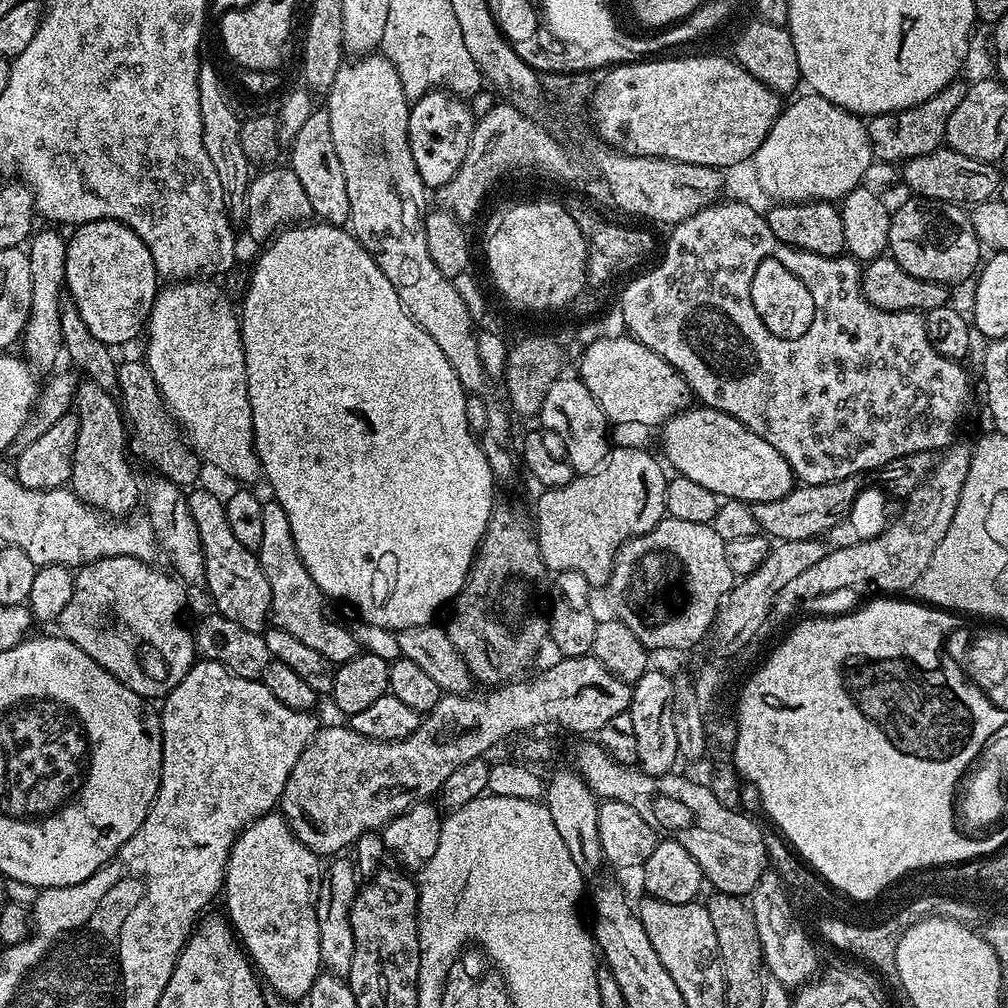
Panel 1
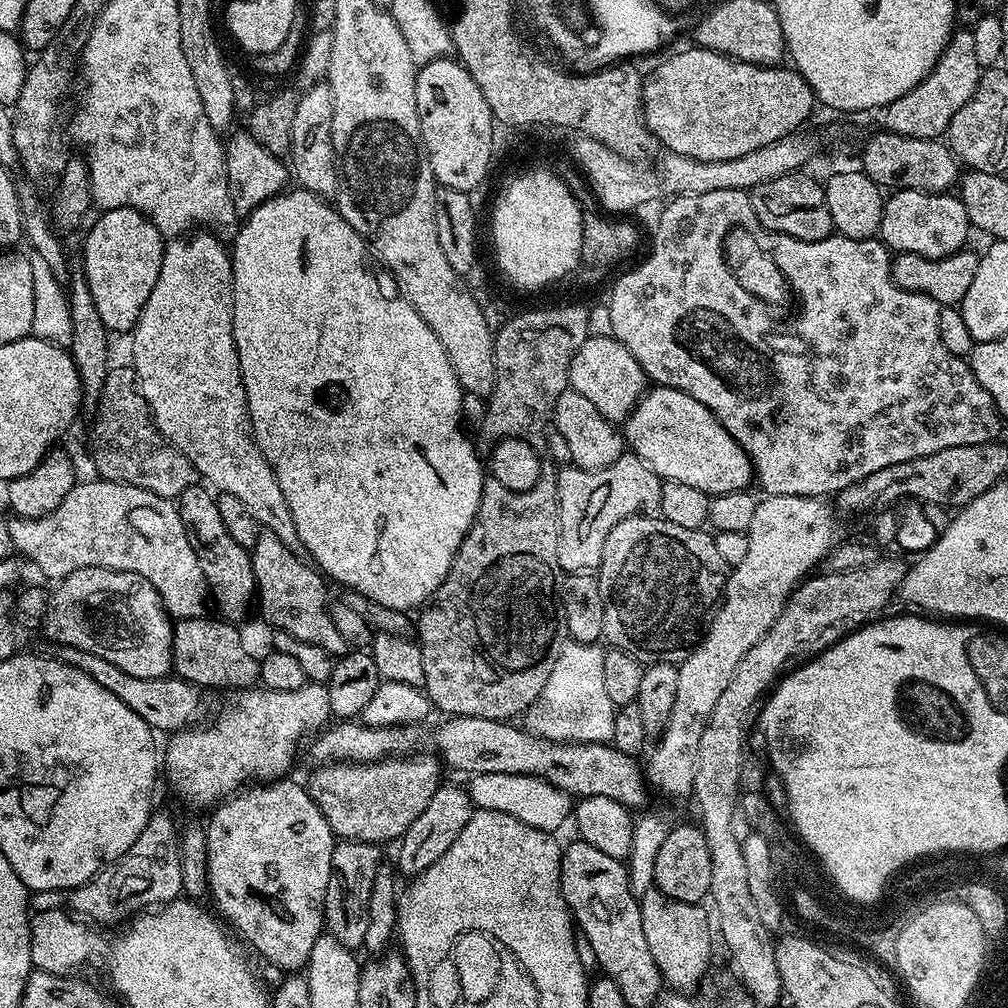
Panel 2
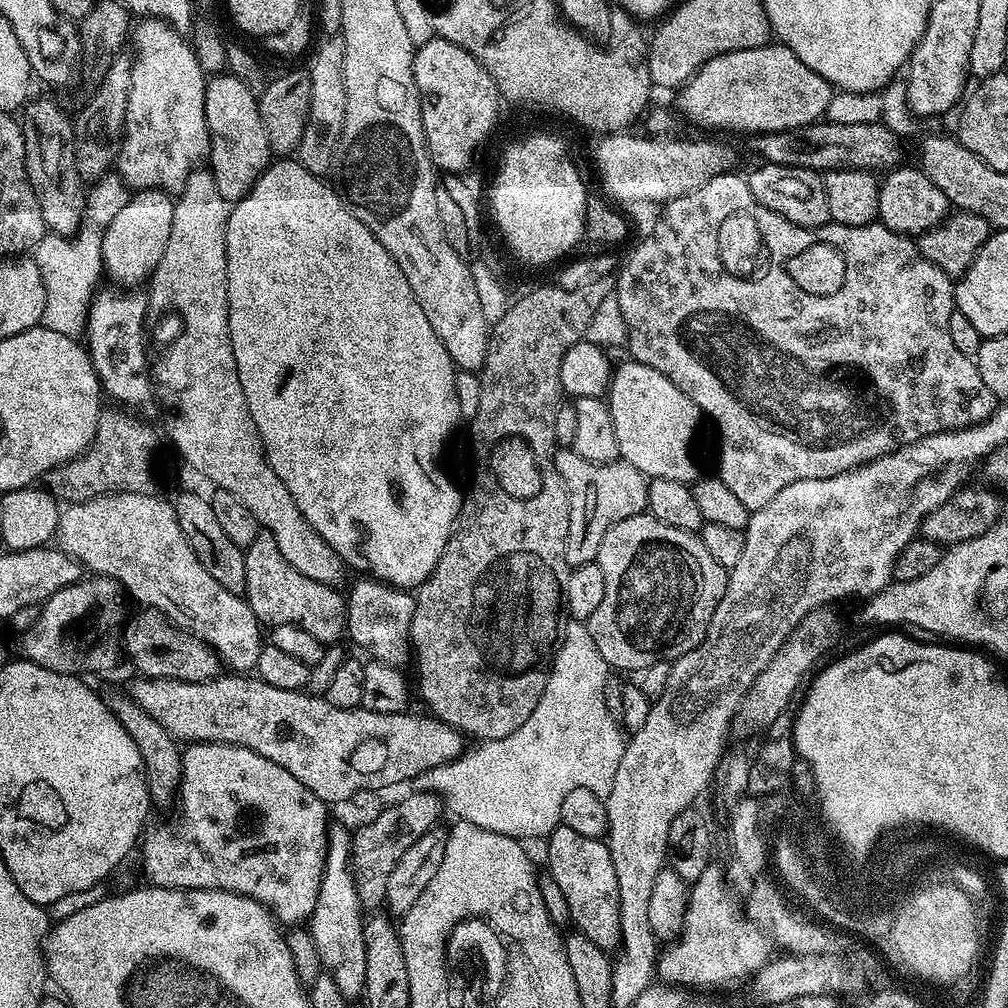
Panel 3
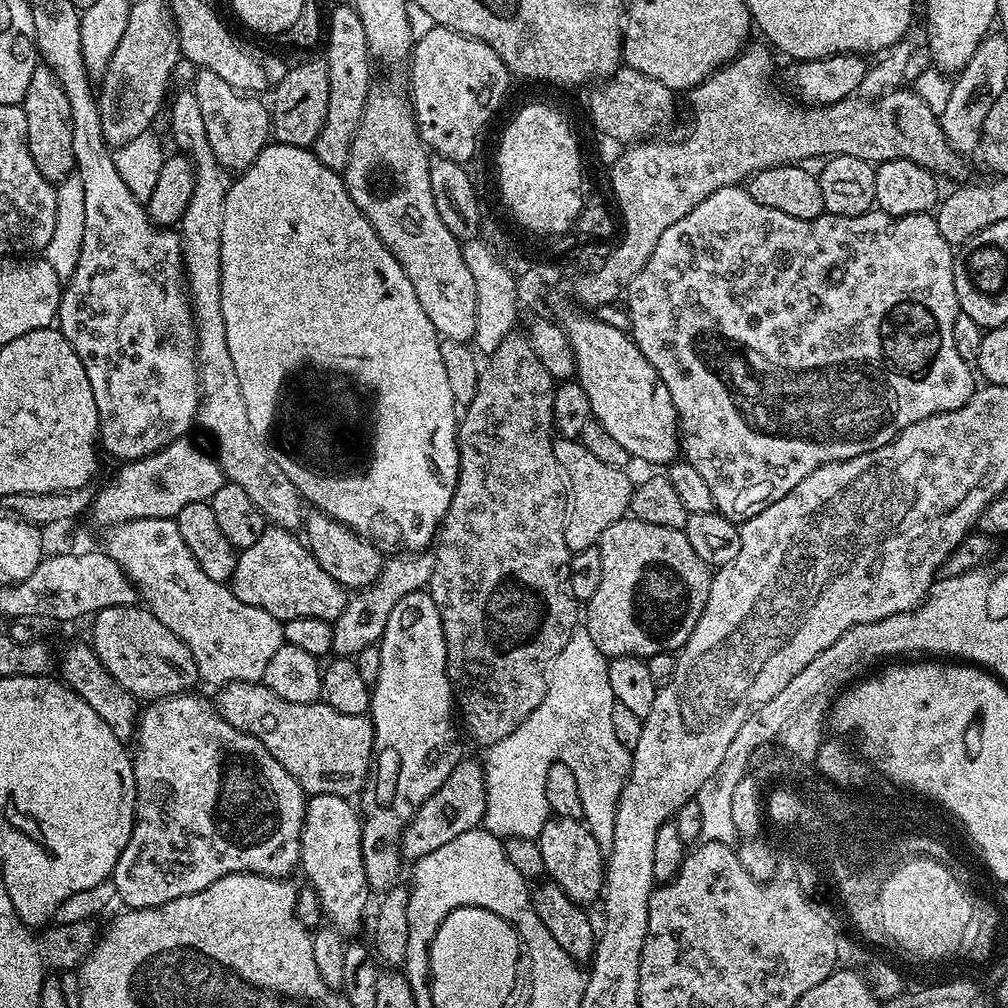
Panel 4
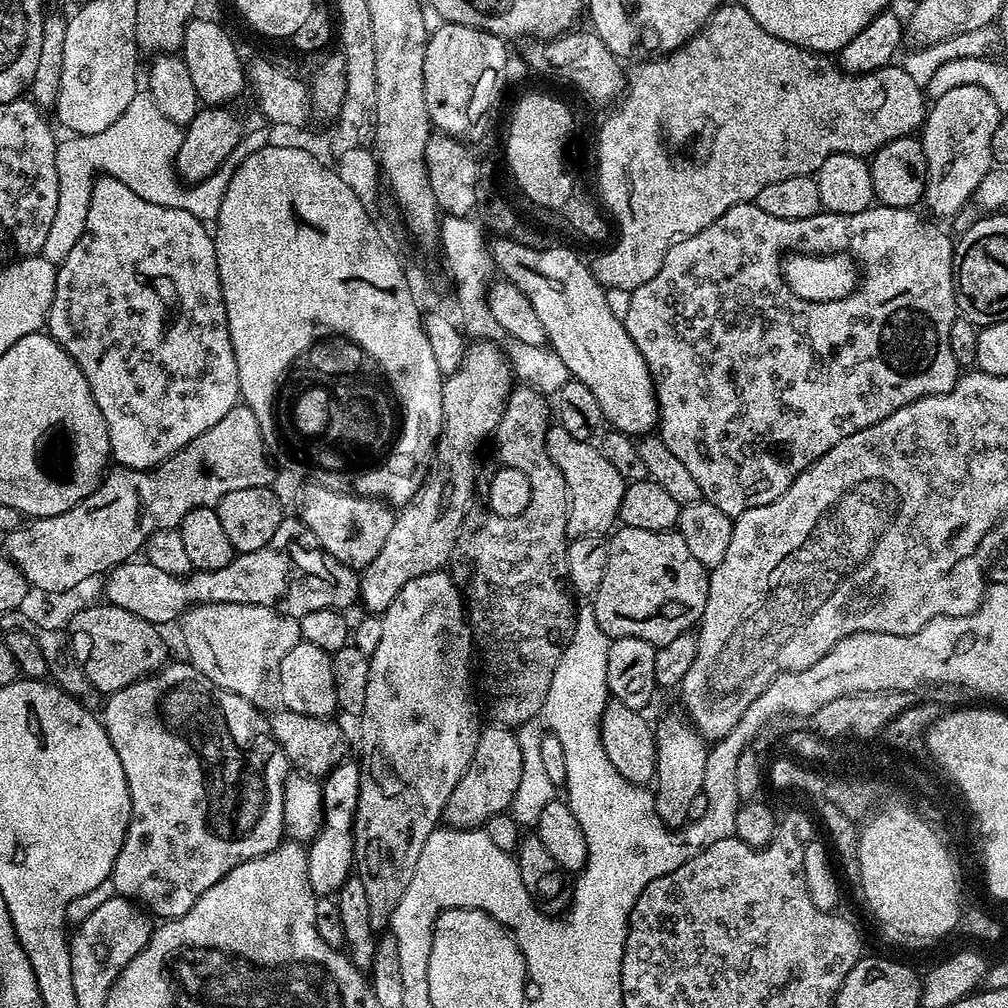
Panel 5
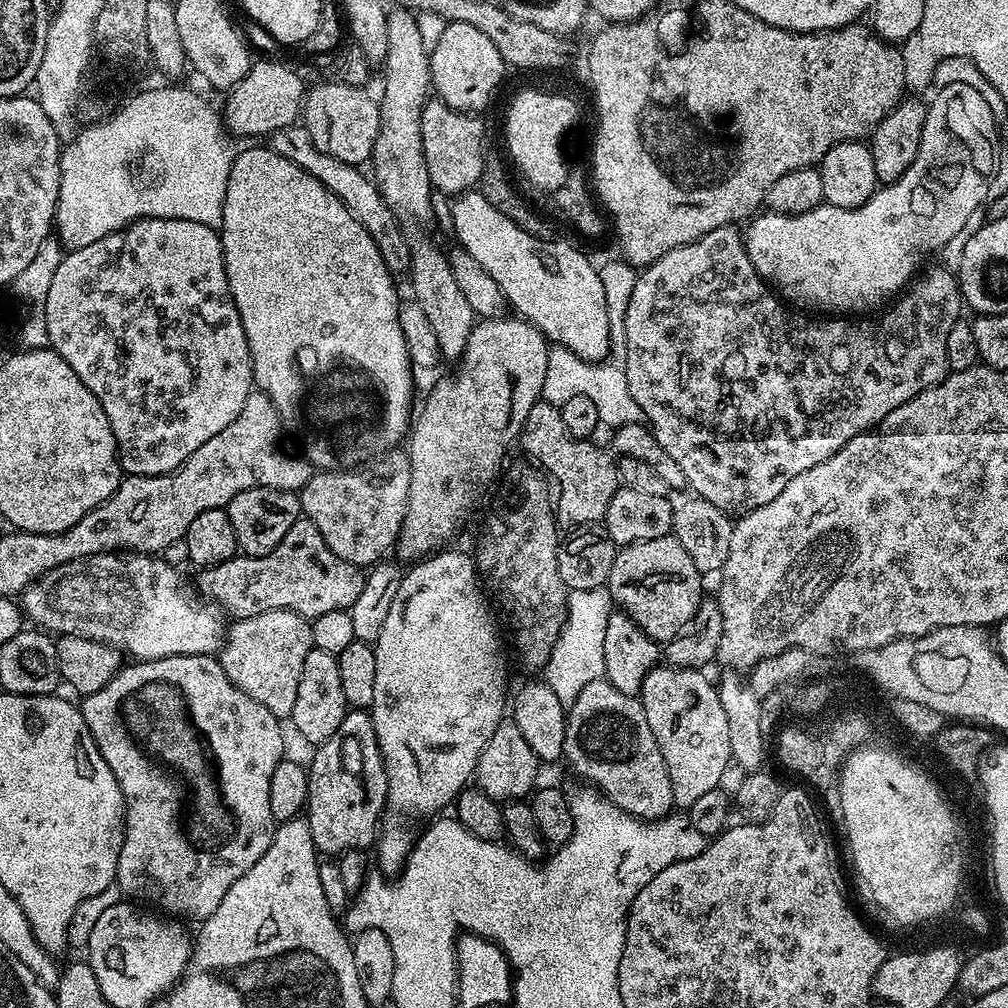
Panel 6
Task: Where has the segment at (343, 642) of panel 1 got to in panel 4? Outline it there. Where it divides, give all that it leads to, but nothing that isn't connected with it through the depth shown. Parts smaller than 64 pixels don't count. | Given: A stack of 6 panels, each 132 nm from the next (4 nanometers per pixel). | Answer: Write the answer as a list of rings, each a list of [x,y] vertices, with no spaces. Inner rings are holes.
[[[275,526],[265,527],[262,538],[237,555],[230,587],[246,606],[258,606],[258,610],[266,610],[266,614],[281,622],[294,618],[322,618],[334,622],[347,606],[349,597],[346,589],[337,580],[330,578],[322,566],[318,566],[307,543],[295,531]]]

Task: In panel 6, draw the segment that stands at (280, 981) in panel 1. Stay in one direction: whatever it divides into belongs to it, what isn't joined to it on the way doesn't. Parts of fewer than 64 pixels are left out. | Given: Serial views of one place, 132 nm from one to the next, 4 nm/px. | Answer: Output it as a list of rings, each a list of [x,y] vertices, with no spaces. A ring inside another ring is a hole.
[[[215,655],[167,656],[161,660],[132,662],[129,668],[128,665],[121,667],[120,671],[110,678],[110,682],[106,682],[106,686],[102,686],[102,690],[94,690],[94,694],[83,697],[82,703],[79,705],[79,710],[82,715],[84,715],[86,726],[90,726],[90,734],[94,738],[94,742],[98,746],[102,758],[106,758],[106,762],[118,782],[118,786],[122,790],[122,798],[124,799],[124,841],[122,842],[122,854],[118,858],[118,870],[116,871],[116,884],[121,893],[136,902],[145,900],[145,902],[148,903],[145,905],[151,906],[161,913],[171,914],[176,918],[183,918],[185,921],[196,920],[195,922],[203,922],[208,920],[210,914],[214,914],[214,910],[218,910],[222,898],[226,898],[226,890],[230,890],[230,886],[234,886],[234,882],[238,882],[238,878],[242,878],[242,874],[246,874],[246,870],[250,870],[250,866],[254,866],[254,862],[258,862],[258,858],[262,858],[262,854],[266,854],[266,850],[272,841],[274,821],[270,814],[270,778],[274,774],[274,766],[278,766],[278,762],[285,759],[286,756],[286,752],[284,752],[284,732],[280,729],[281,721],[274,714],[270,714],[270,710],[266,710],[266,706],[262,706],[262,702],[258,702],[254,698],[250,698],[250,694],[238,690],[238,686],[234,686],[234,682],[230,682],[230,678],[226,678],[219,659],[217,659]]]

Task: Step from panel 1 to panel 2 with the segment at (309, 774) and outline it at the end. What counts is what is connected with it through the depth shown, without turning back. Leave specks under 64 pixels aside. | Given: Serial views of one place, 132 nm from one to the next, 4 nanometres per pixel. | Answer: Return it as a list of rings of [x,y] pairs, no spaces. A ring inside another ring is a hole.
[[[412,754],[407,758],[385,758],[370,764],[333,762],[315,770],[306,787],[310,798],[322,810],[333,837],[365,840],[379,845],[380,840],[399,841],[404,831],[426,810],[430,798],[442,787],[442,764],[435,755]]]

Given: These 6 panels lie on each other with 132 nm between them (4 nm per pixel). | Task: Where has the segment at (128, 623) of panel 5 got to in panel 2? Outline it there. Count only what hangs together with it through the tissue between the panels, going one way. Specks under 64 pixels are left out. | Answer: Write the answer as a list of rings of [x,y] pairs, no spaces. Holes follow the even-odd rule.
[[[205,614],[189,620],[175,621],[172,629],[172,666],[175,675],[204,690],[243,690],[253,687],[260,679],[259,659],[248,653],[235,623],[223,618],[211,620],[210,616]]]

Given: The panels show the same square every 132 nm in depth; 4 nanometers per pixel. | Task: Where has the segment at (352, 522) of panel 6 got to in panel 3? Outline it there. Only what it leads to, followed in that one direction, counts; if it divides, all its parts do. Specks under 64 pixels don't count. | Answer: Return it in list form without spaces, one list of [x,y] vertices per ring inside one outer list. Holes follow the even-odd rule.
[[[356,578],[352,589],[347,589],[348,626],[347,635],[360,648],[365,648],[373,660],[381,660],[395,668],[403,669],[404,663],[414,656],[412,645],[412,619],[414,618],[415,595],[411,591],[383,584],[375,578]]]

